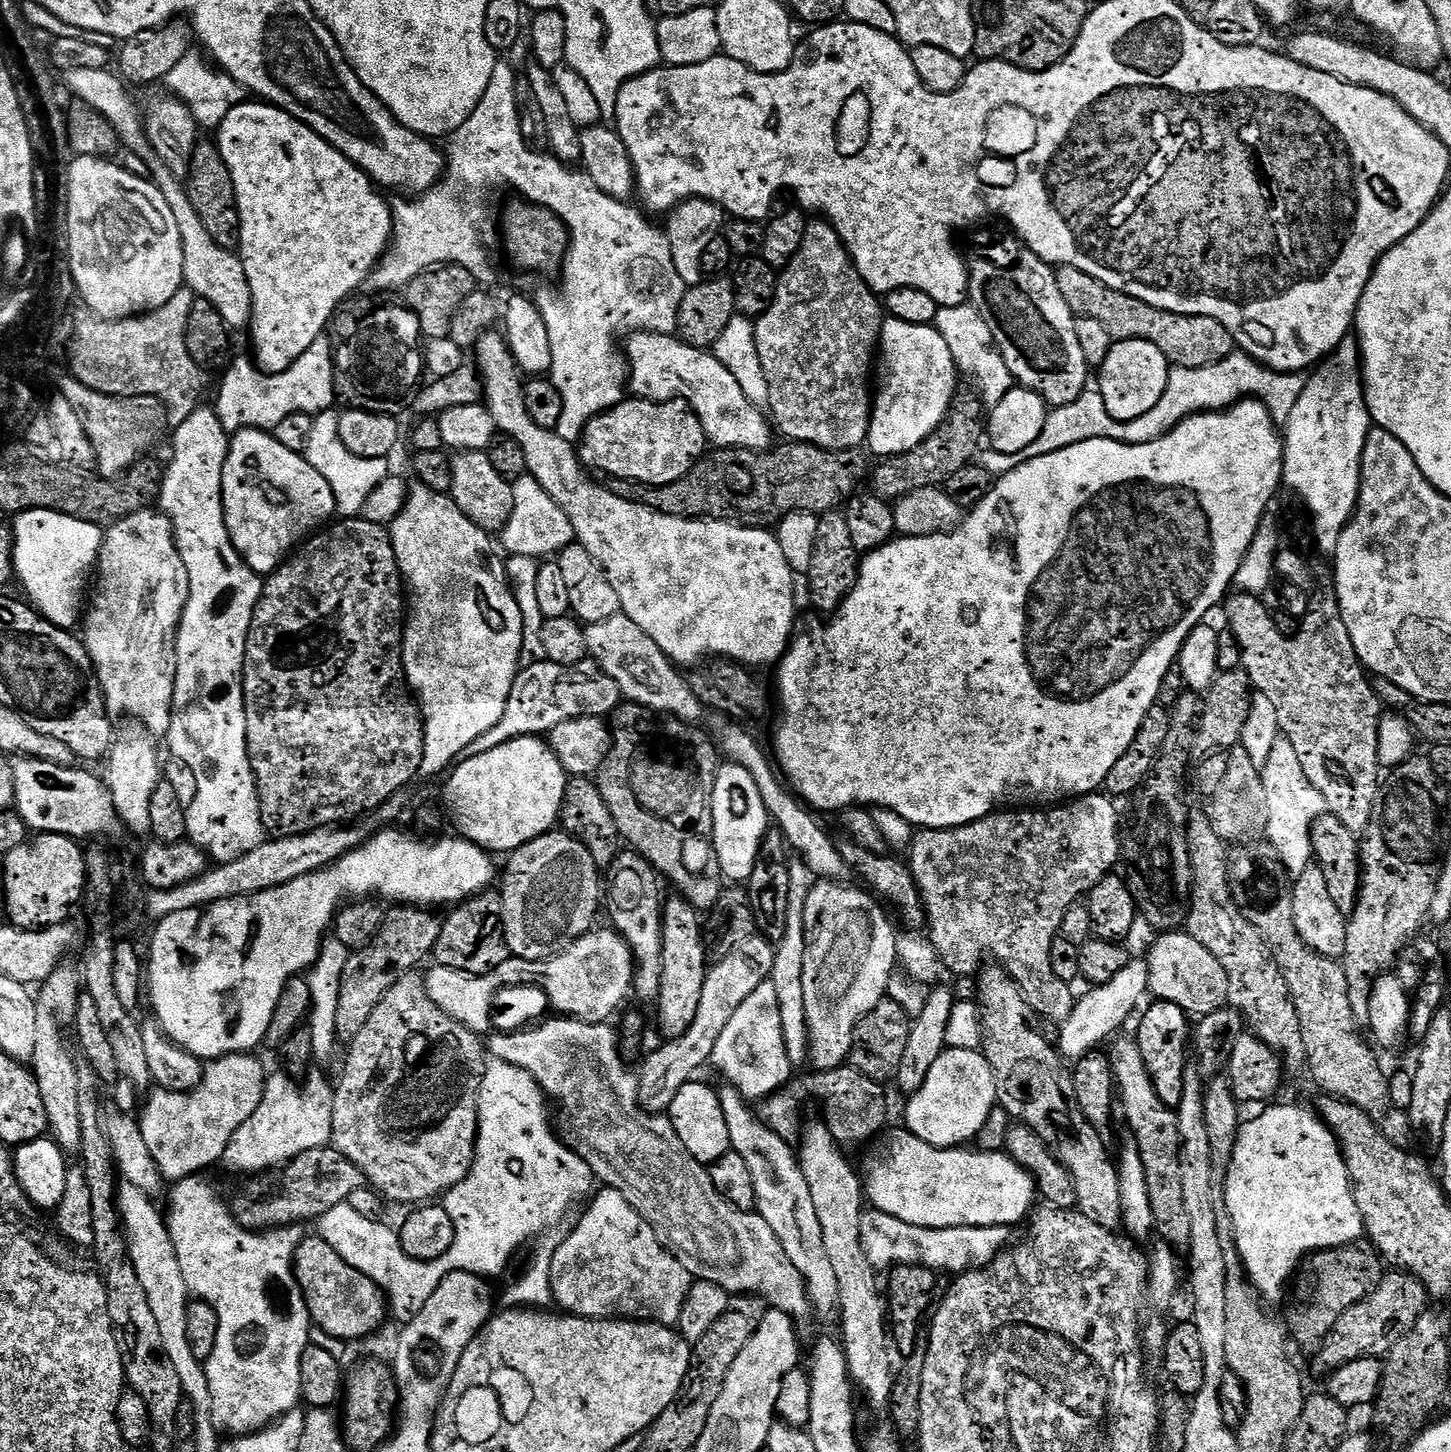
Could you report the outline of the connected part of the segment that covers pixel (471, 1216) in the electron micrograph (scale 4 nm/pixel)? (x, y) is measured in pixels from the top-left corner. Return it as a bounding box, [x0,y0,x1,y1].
[318,1058,594,1322]

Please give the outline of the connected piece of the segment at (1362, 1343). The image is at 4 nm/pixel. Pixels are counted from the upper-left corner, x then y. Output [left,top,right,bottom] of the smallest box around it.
[1315,1270,1430,1372]

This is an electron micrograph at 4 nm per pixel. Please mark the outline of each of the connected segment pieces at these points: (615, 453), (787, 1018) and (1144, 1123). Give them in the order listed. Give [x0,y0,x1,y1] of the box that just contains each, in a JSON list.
[[578,398,706,486],[770,858,818,1066],[1110,1039,1190,1250]]

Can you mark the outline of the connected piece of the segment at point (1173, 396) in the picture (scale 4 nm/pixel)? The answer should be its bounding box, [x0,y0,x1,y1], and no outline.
[1088,350,1308,444]

